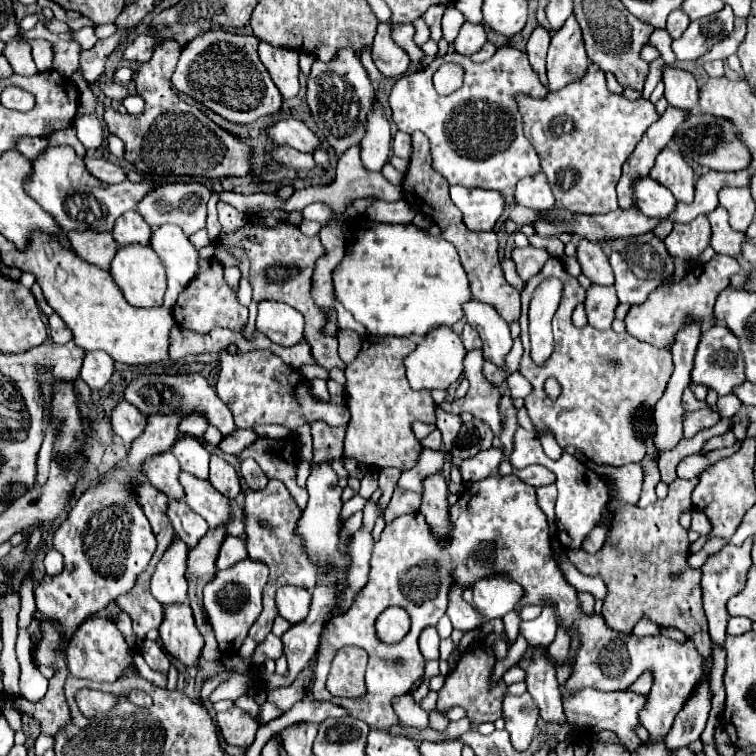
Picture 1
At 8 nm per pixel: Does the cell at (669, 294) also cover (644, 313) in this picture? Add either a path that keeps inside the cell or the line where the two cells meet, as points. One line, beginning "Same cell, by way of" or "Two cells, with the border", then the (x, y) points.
Same cell, by way of (660, 308)

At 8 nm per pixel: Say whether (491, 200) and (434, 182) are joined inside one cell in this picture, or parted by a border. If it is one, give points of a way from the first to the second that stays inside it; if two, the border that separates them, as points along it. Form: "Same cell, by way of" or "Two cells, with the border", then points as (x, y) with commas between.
Two cells, with the border (449, 186), (449, 194), (451, 200), (454, 202), (454, 205), (456, 205), (456, 207), (460, 209), (466, 227), (475, 232), (493, 231)

